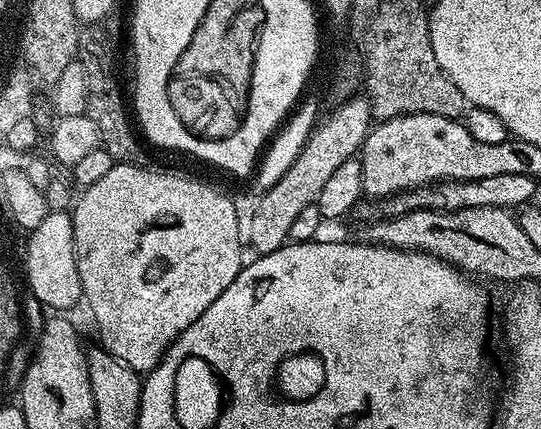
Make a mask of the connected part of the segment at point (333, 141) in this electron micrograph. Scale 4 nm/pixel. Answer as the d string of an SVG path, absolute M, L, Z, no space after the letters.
M347 98L327 120L323 121L311 133L301 154L297 156L297 162L285 172L280 182L262 193L255 206L249 224L248 243L255 248L256 255L272 253L273 250L282 248L290 239L289 229L297 214L301 214L305 207L314 204L320 196L321 189L325 187L330 175L337 170L346 160L352 159L362 149L363 140L373 127L373 117L370 103L366 99Z

